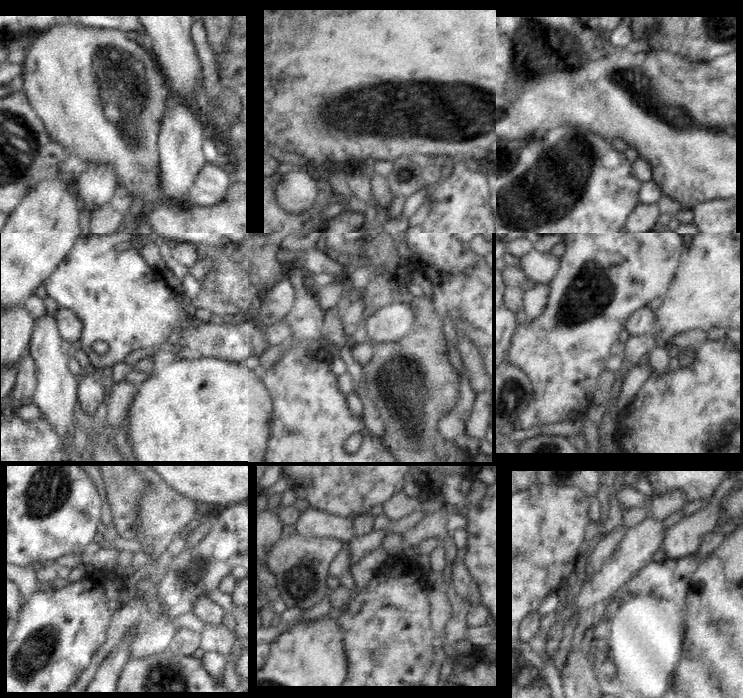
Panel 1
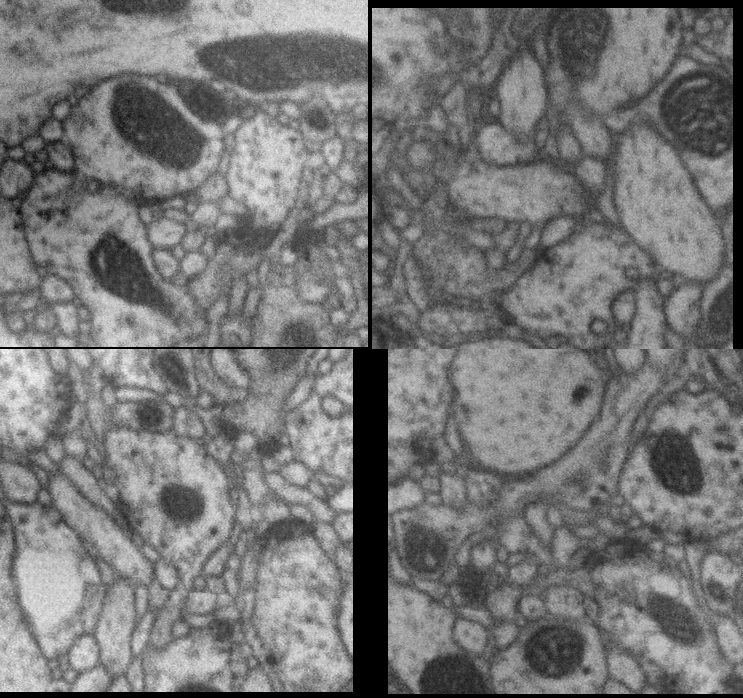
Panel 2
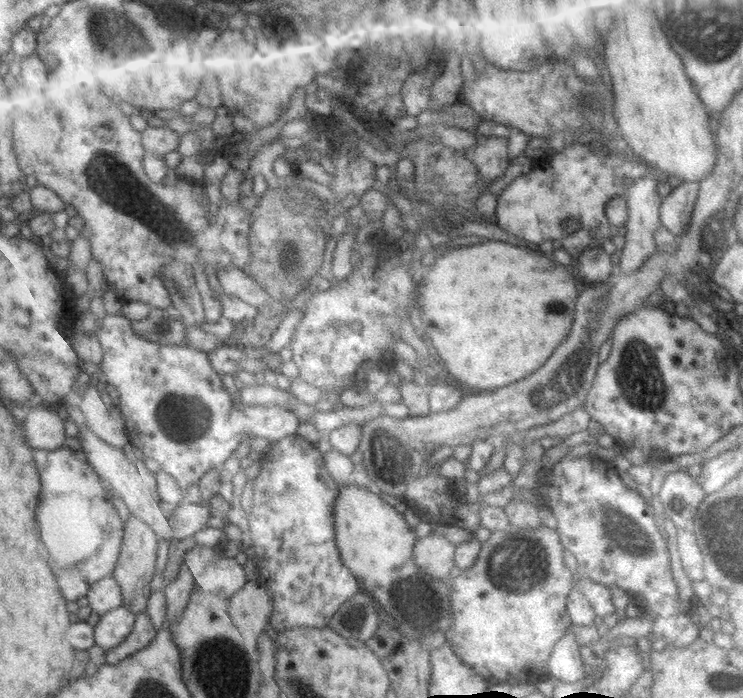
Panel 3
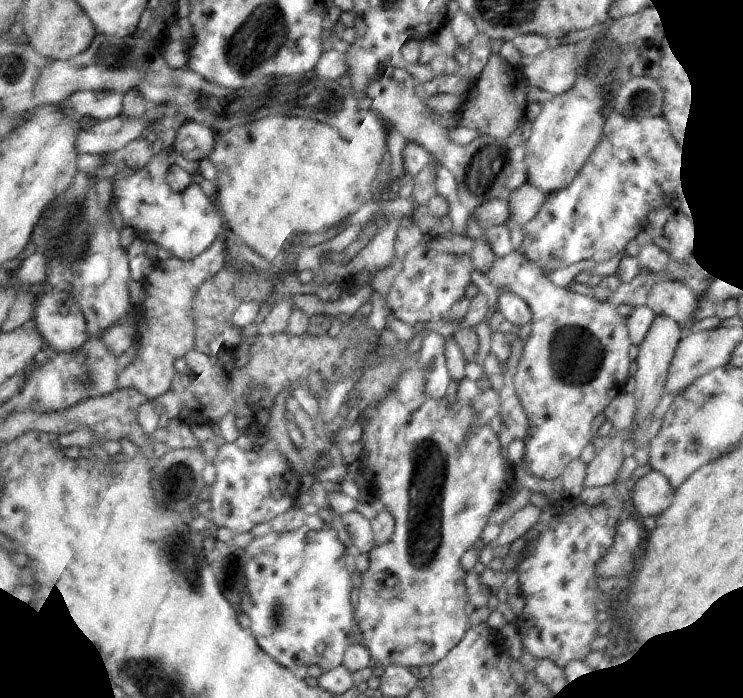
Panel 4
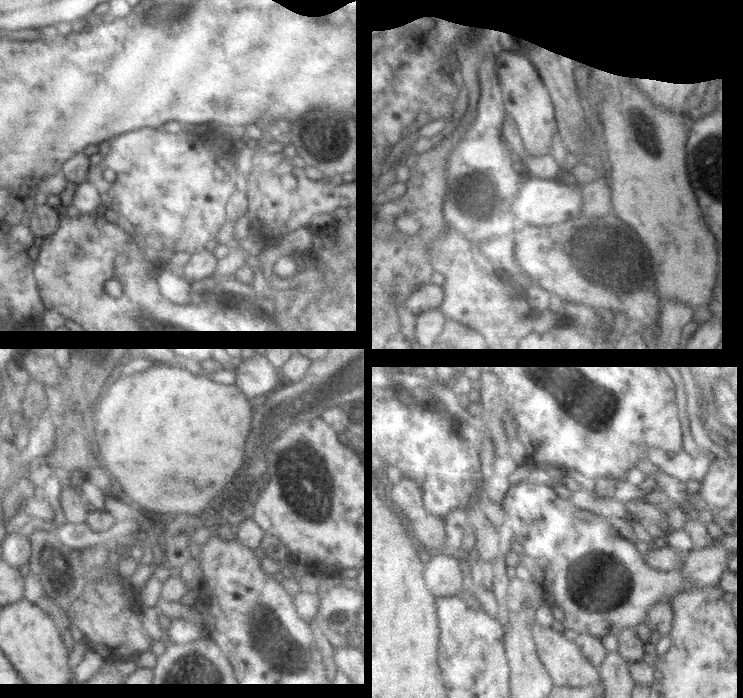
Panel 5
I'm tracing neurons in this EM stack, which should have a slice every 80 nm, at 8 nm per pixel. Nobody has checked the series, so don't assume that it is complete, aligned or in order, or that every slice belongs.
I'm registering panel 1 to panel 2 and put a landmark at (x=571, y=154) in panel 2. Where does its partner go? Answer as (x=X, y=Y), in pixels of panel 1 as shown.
(x=127, y=192)

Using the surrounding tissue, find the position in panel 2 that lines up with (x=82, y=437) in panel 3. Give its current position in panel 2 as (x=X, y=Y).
(x=59, y=493)

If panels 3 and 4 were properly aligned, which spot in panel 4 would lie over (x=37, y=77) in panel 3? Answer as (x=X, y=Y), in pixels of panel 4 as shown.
(x=360, y=655)

